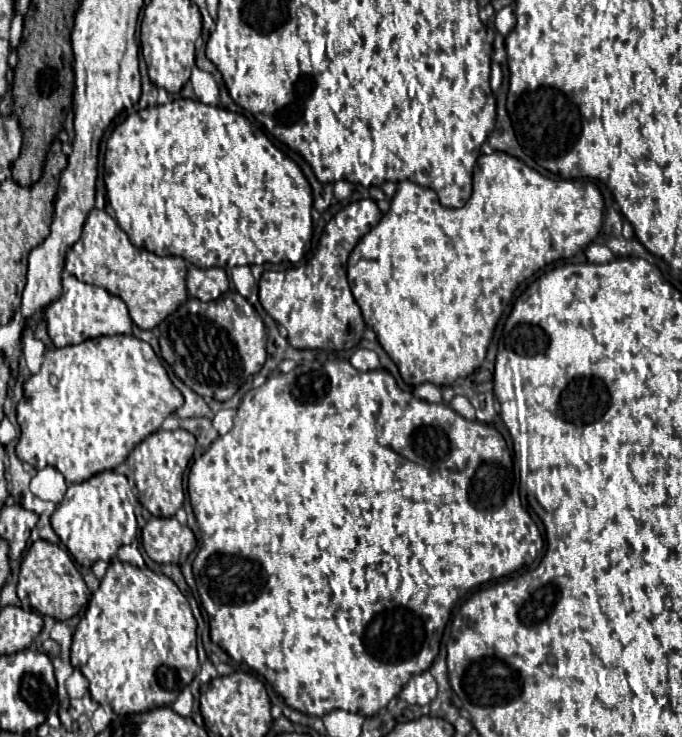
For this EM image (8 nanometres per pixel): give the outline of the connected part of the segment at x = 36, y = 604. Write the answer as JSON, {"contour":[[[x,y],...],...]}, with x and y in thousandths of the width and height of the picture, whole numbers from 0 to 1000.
{"contour":[[[66,733],[48,735],[45,744],[40,746],[29,767],[25,806],[28,806],[28,814],[40,820],[45,828],[63,836],[75,836],[81,841],[101,841],[104,836],[116,833],[116,828],[130,814],[128,795],[116,773],[110,771],[104,754],[87,741]]]}

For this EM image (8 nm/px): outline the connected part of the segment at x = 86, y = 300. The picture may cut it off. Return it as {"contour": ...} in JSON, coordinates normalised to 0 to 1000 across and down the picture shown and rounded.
{"contour":[[[98,369],[92,372],[92,399],[84,410],[78,410],[66,421],[66,431],[69,431],[72,456],[84,472],[92,472],[101,467],[119,467],[142,456],[192,453],[192,442],[195,442],[189,421],[174,402],[160,399],[154,391],[125,385]]]}

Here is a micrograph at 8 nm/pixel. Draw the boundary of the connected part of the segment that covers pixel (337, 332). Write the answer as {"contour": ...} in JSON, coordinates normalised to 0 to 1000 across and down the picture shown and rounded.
{"contour":[[[547,271],[515,274],[479,301],[468,336],[456,353],[418,369],[386,369],[380,380],[380,410],[421,445],[421,461],[430,472],[515,475],[529,464],[535,437],[509,383],[509,350],[529,320],[553,307],[556,299],[559,285]]]}

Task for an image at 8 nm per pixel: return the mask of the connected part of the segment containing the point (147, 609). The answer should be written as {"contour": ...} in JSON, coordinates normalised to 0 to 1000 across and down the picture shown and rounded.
{"contour":[[[163,760],[145,801],[133,807],[125,836],[107,860],[103,897],[130,923],[130,939],[145,953],[151,936],[163,963],[174,972],[216,966],[236,958],[251,958],[257,947],[280,928],[292,912],[287,868],[289,844],[274,811],[262,803],[257,790],[218,771],[201,771],[177,760]]]}

